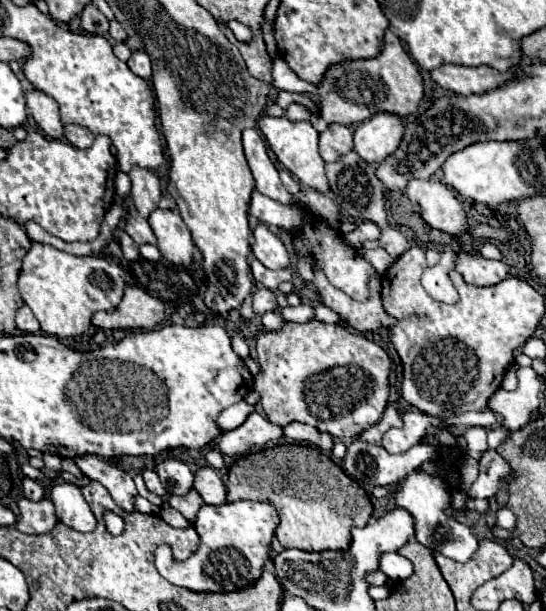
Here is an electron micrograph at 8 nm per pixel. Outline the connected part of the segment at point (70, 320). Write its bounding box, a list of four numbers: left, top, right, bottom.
[20,243,126,337]

